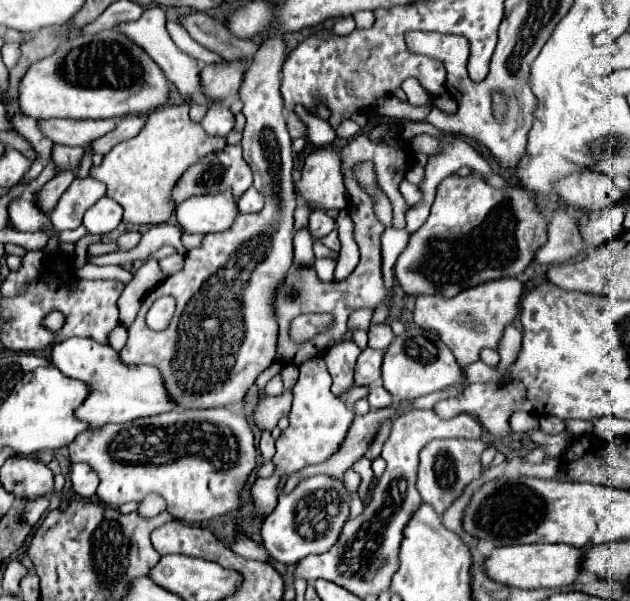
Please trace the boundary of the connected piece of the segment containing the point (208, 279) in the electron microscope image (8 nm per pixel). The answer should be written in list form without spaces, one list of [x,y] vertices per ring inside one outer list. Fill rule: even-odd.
[[[274,32],[264,36],[260,44],[258,56],[250,62],[244,82],[240,86],[240,100],[244,104],[242,114],[246,116],[246,128],[242,134],[242,150],[244,160],[254,172],[254,188],[266,198],[266,204],[256,214],[236,214],[234,224],[216,234],[206,234],[202,244],[186,254],[184,268],[172,276],[168,276],[160,286],[148,292],[142,300],[142,308],[138,318],[128,328],[128,342],[120,352],[124,362],[140,362],[150,364],[160,370],[164,380],[164,388],[178,410],[192,408],[218,408],[242,402],[248,388],[254,384],[260,372],[264,372],[276,356],[276,340],[278,340],[278,324],[272,314],[272,296],[274,286],[278,286],[286,270],[292,264],[292,234],[294,234],[294,210],[296,210],[296,192],[292,180],[292,150],[290,150],[290,134],[286,128],[284,102],[278,94],[280,70],[284,64],[284,40]],[[162,298],[176,298],[176,312],[166,330],[150,330],[146,326],[146,312],[150,306]]]

